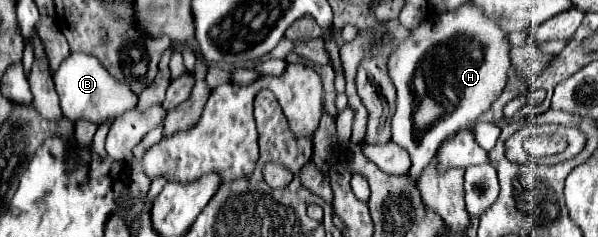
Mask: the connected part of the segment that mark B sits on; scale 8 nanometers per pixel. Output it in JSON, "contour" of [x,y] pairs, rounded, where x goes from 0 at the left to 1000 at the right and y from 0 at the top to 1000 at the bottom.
{"contour":[[[117,224],[90,300],[90,359],[100,409],[104,485],[117,511],[144,502],[164,527],[184,502],[187,485],[204,485],[207,468],[227,451],[227,401],[217,392],[217,376],[201,342],[191,342],[191,325],[177,308],[167,257],[144,224]]]}

